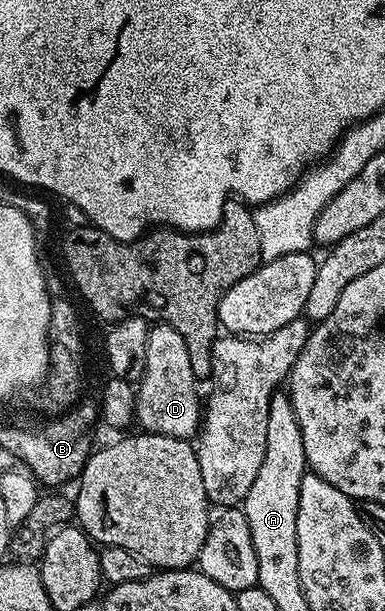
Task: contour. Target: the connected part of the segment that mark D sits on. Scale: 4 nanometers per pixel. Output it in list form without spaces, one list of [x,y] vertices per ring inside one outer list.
[[[153,323],[148,329],[144,376],[136,388],[135,423],[140,423],[144,432],[191,441],[202,425],[202,396],[196,393],[196,387],[198,381],[190,366],[190,350],[186,350],[182,334],[169,324]]]

